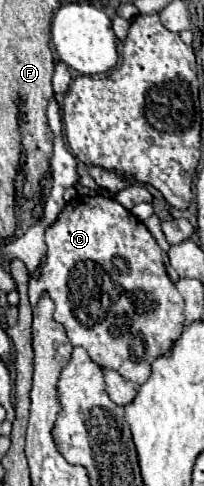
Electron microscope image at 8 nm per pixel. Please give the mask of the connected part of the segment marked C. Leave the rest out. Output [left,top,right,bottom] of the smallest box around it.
[30,195,184,407]

